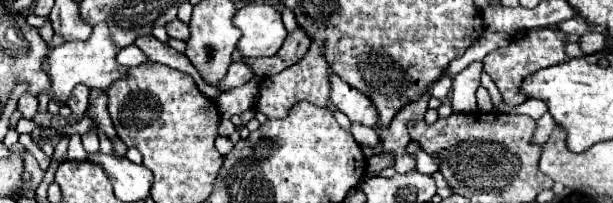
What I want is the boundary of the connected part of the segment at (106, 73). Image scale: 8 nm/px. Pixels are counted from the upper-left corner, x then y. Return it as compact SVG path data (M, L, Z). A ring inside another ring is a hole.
M94 25L94 31L88 41L68 41L62 47L56 47L48 53L48 73L52 81L52 97L58 101L66 101L72 93L72 89L82 83L90 89L108 89L112 81L118 81L120 77L128 77L128 71L124 65L116 61L120 47L112 43L112 35L108 33L108 25Z

